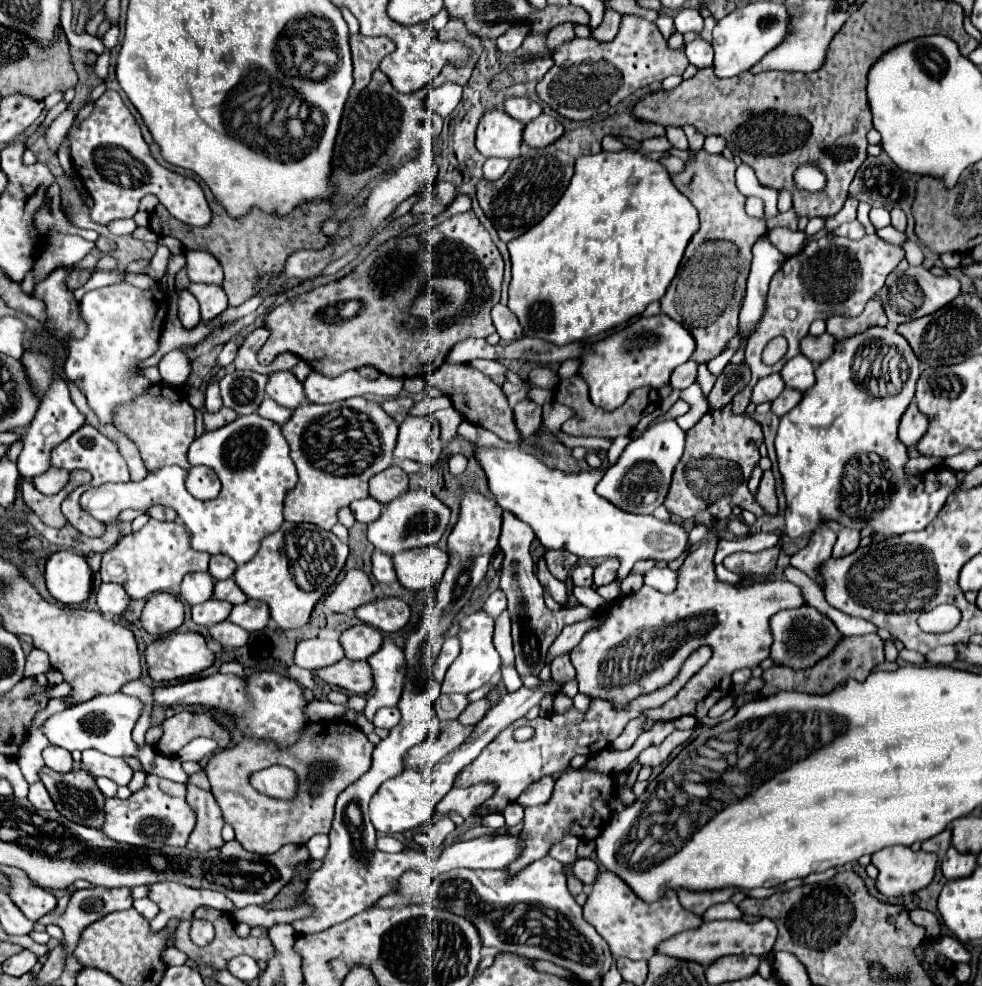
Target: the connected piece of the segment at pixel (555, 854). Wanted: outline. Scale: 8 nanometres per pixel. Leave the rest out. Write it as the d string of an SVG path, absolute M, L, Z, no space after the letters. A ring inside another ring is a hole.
M572 834L564 836L564 838L560 840L560 844L556 842L556 844L550 848L548 856L554 858L554 860L558 860L558 862L562 862L562 864L572 864L574 858L576 858L576 838L574 838Z

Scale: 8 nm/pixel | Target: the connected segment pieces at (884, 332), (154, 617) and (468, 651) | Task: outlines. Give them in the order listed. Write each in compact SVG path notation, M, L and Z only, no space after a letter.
M880 326L842 340L834 354L816 368L816 384L804 392L796 408L780 418L776 434L776 456L786 496L784 532L788 536L810 534L824 520L836 520L854 530L868 526L876 534L892 536L924 530L936 518L966 473L942 468L938 474L932 468L922 476L904 470L910 456L896 430L914 398L920 374L920 361L910 344L894 328Z
M154 594L148 598L140 622L150 634L174 632L184 620L184 604L172 594Z
M476 610L472 614L464 614L458 622L460 632L458 632L458 640L460 640L460 654L456 656L456 660L450 664L444 682L442 682L442 694L468 694L476 688L482 688L486 684L490 684L494 680L494 676L500 670L500 656L496 654L494 642L492 642L492 632L494 632L494 620L484 612L484 610Z

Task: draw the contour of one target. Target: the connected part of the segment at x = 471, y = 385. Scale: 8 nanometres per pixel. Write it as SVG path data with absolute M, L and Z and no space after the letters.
M442 364L438 370L434 370L430 374L430 384L436 386L438 390L442 390L454 404L454 408L472 424L478 424L494 434L498 434L502 440L512 440L518 442L520 434L514 426L514 418L512 418L512 408L506 402L504 392L500 390L500 386L496 386L488 376L484 376L482 372L478 372L474 366L470 364Z

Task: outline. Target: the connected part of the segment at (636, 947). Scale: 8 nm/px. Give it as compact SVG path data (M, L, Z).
M600 870L592 884L588 900L584 904L584 918L598 930L602 938L606 938L608 946L614 948L614 956L624 956L630 960L648 960L654 956L656 946L662 940L674 936L676 932L702 924L700 916L680 906L676 892L668 892L666 898L648 904L644 900L638 900L638 896L634 896L626 882L606 870Z

